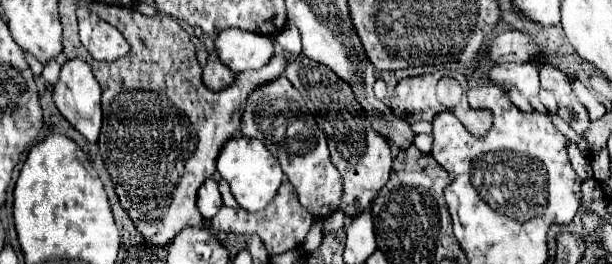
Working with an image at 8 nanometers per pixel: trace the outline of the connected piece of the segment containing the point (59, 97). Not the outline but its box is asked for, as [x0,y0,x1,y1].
[53,59,101,143]

